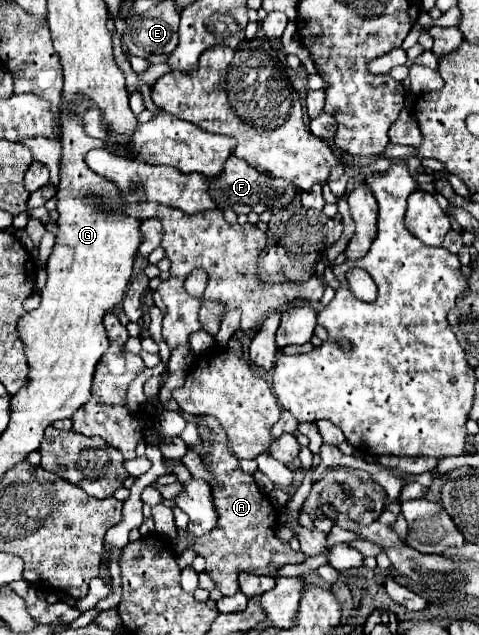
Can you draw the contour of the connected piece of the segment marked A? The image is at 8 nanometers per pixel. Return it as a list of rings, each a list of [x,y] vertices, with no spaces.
[[[200,416],[198,424],[204,424],[212,430],[212,444],[204,446],[206,450],[204,464],[214,474],[212,494],[220,518],[218,518],[218,526],[210,534],[200,538],[186,536],[184,530],[178,530],[178,538],[174,540],[174,550],[180,554],[184,548],[194,548],[196,554],[206,558],[206,572],[220,588],[220,592],[224,596],[232,596],[240,590],[238,586],[240,572],[278,578],[278,570],[284,564],[304,562],[304,556],[300,552],[294,552],[290,544],[282,544],[278,540],[276,536],[278,512],[270,504],[270,500],[266,500],[266,496],[258,490],[254,476],[240,470],[238,466],[240,460],[232,454],[228,446],[228,436],[224,434],[224,428],[218,424],[218,420],[212,416]]]

